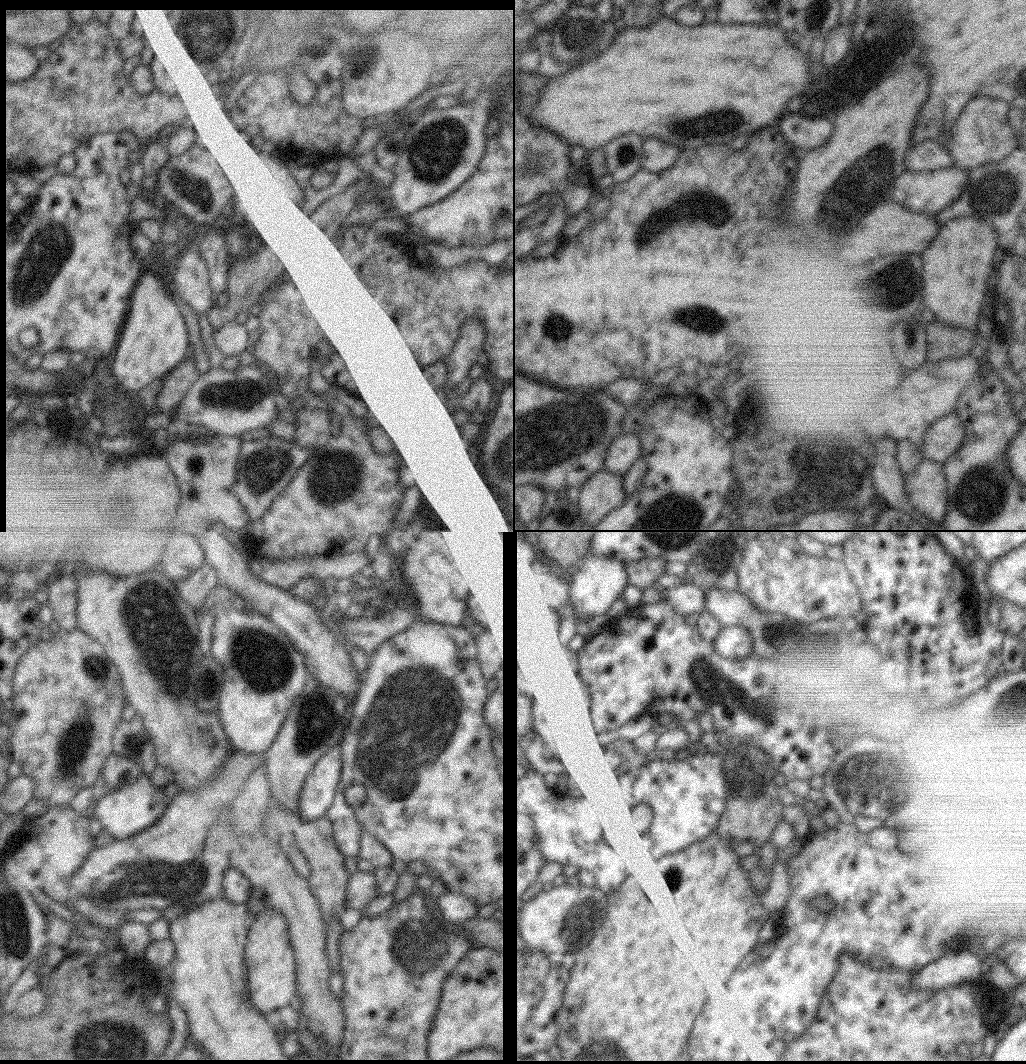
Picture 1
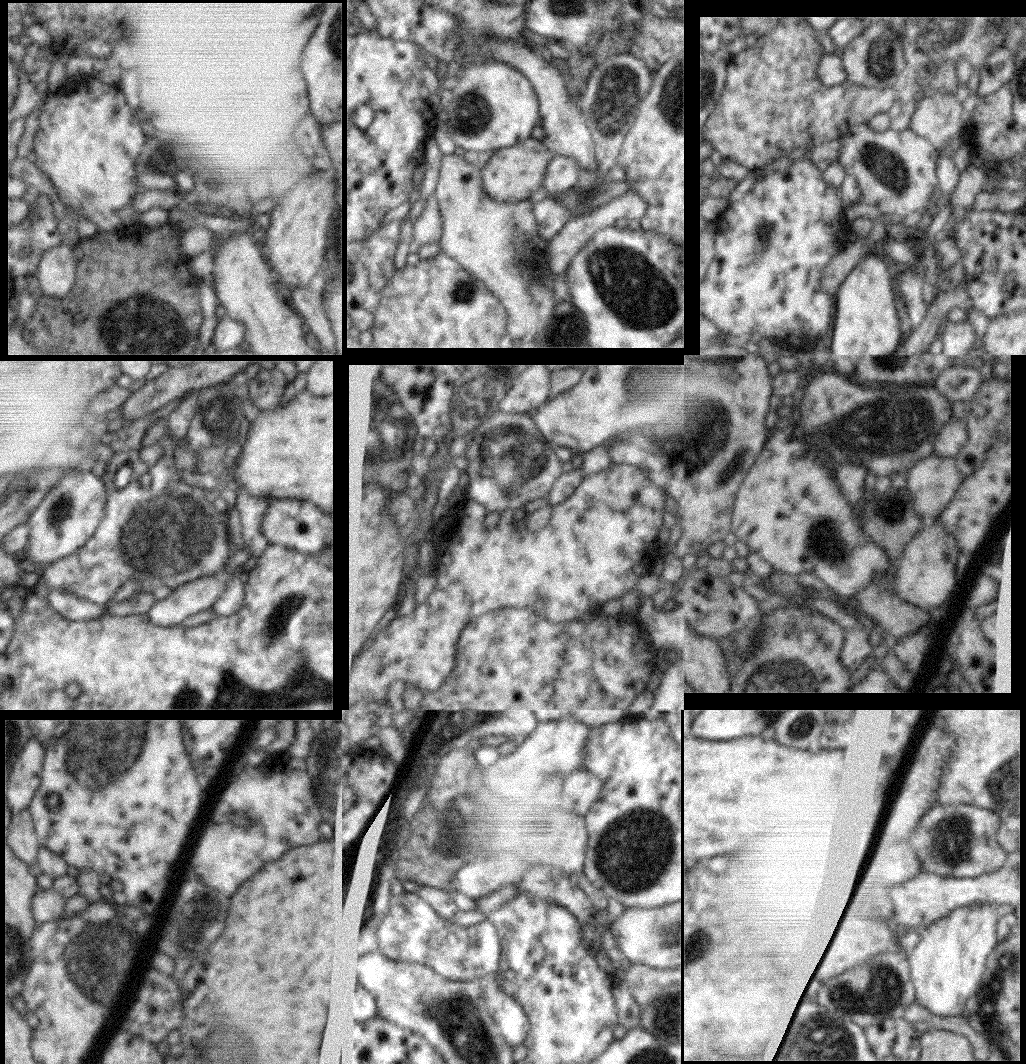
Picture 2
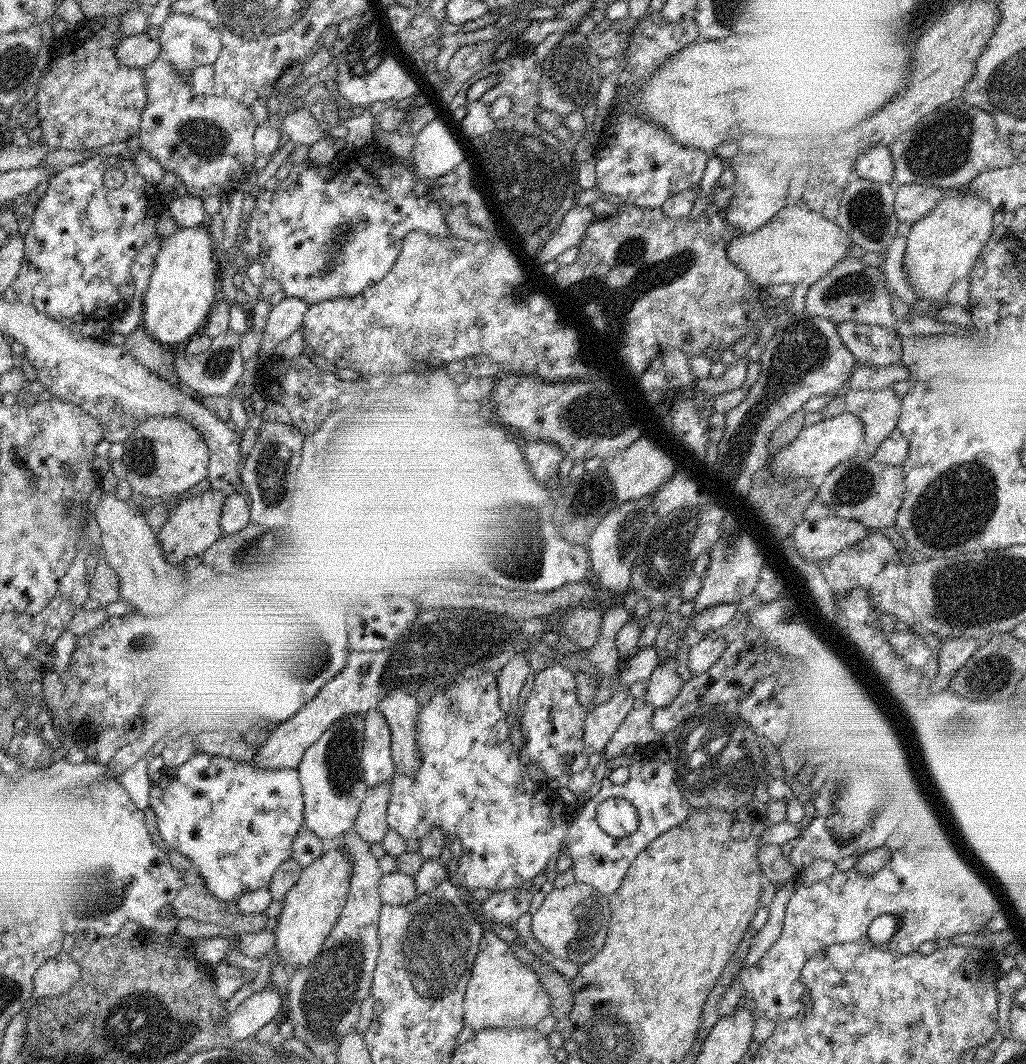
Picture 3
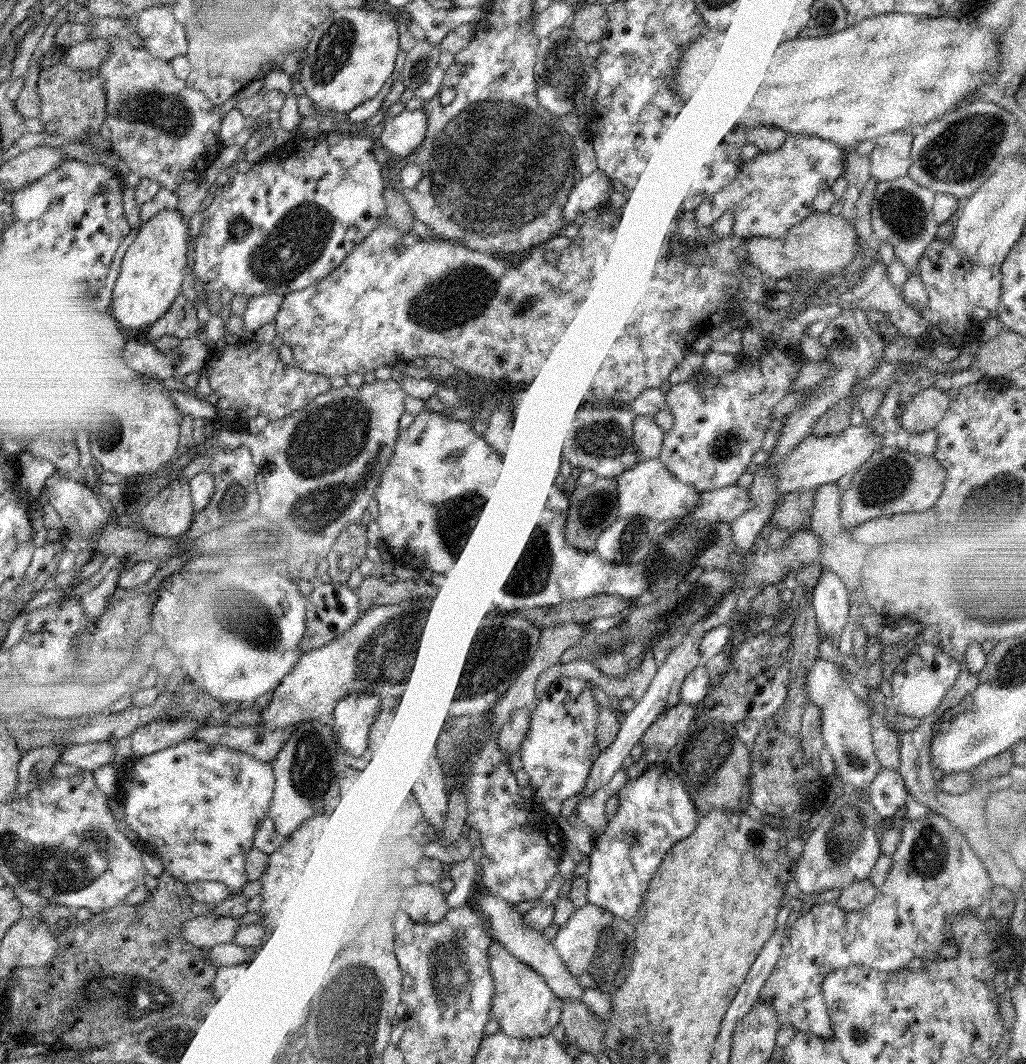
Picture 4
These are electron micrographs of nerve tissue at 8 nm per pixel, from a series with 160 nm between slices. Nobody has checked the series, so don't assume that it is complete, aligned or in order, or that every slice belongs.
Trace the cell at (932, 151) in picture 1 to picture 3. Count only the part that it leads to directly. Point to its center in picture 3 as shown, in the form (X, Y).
(875, 164)

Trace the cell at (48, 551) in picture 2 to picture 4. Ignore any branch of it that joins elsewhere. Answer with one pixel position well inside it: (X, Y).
(402, 136)

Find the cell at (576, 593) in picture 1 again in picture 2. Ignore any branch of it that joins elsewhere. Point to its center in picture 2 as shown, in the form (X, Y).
(928, 575)

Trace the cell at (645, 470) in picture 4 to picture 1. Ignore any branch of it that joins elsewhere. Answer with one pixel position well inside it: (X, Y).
(604, 492)

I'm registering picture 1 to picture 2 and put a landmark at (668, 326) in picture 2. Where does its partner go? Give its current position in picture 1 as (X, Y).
(287, 693)

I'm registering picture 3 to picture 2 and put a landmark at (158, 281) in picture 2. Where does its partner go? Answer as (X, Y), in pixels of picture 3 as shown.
(158, 986)

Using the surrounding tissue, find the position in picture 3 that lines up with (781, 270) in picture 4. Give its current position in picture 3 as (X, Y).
(740, 271)

